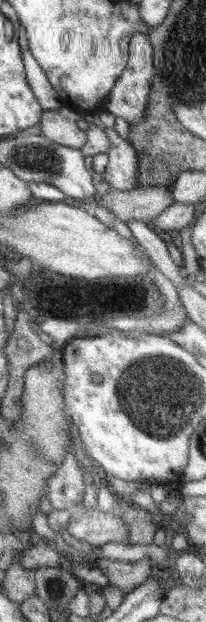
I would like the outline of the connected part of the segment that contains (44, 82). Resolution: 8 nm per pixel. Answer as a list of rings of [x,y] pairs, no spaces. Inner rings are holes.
[[[20,25],[18,27],[18,41],[20,41],[20,55],[22,55],[22,61],[24,61],[24,75],[26,75],[26,81],[36,97],[36,103],[40,105],[40,109],[44,111],[54,111],[54,109],[60,109],[62,105],[58,103],[58,93],[54,91],[54,87],[50,85],[50,81],[46,79],[46,73],[44,69],[40,67],[40,63],[32,57],[30,49],[28,49],[28,43],[26,43],[26,35],[24,35],[24,27]]]

